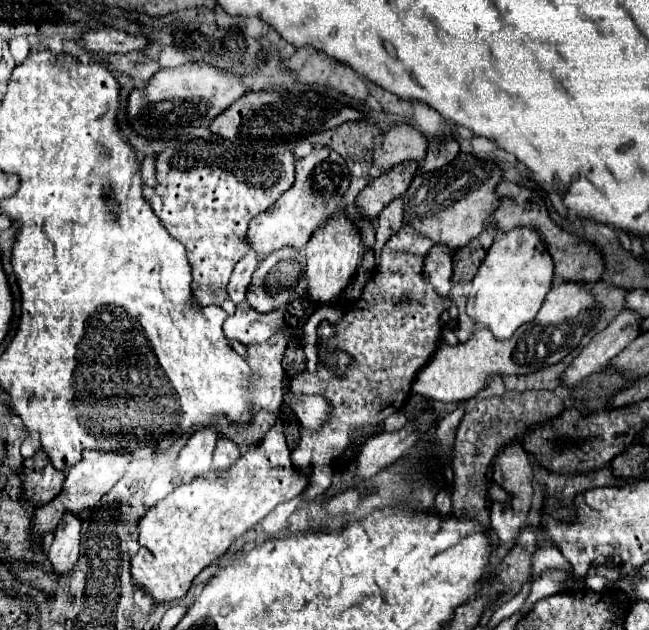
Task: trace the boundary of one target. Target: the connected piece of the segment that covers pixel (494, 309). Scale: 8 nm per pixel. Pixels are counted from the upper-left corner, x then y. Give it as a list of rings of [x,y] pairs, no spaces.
[[[517,228],[497,236],[487,250],[479,272],[473,278],[473,288],[467,296],[465,312],[471,320],[481,322],[497,340],[507,340],[515,330],[535,318],[545,294],[553,284],[553,260],[537,232]]]

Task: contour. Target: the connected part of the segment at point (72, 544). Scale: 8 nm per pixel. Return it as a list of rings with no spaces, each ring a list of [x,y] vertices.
[[[63,516],[59,528],[55,530],[53,542],[47,550],[47,558],[55,576],[69,576],[79,558],[79,530],[81,520],[77,516]]]

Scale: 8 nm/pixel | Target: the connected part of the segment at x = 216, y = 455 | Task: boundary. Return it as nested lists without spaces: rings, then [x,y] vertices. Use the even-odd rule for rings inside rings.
[[[219,440],[217,446],[215,446],[215,452],[213,452],[213,462],[217,462],[217,468],[223,470],[227,468],[231,462],[235,462],[239,458],[241,450],[229,442],[229,440]]]

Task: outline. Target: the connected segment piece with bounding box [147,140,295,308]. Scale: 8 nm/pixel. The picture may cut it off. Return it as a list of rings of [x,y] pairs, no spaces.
[[[191,140],[179,148],[167,148],[165,152],[157,154],[155,166],[157,166],[157,186],[153,188],[153,194],[147,198],[147,202],[151,204],[157,218],[163,222],[167,232],[187,248],[187,258],[193,268],[191,292],[195,304],[201,308],[211,304],[221,306],[227,298],[225,286],[229,282],[231,270],[249,250],[245,242],[249,220],[267,210],[295,180],[293,152],[283,146],[263,146],[263,144],[237,146],[227,144],[225,140],[221,140],[219,144],[217,142],[211,144],[207,140]]]

